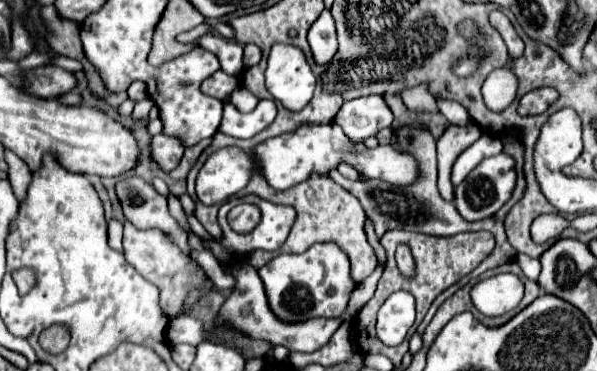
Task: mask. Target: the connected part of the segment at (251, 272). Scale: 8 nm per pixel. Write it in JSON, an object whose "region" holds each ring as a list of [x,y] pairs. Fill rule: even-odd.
{"region":[[[243,263],[243,265],[233,267],[233,275],[235,275],[237,285],[231,297],[221,307],[221,319],[231,323],[235,329],[247,333],[253,339],[265,339],[271,345],[285,345],[291,351],[311,353],[311,351],[317,351],[325,341],[329,341],[333,333],[337,331],[337,327],[341,325],[341,319],[311,319],[311,321],[299,321],[295,325],[279,321],[279,317],[275,317],[275,313],[271,313],[271,307],[267,305],[267,295],[257,275],[257,269]]]}

